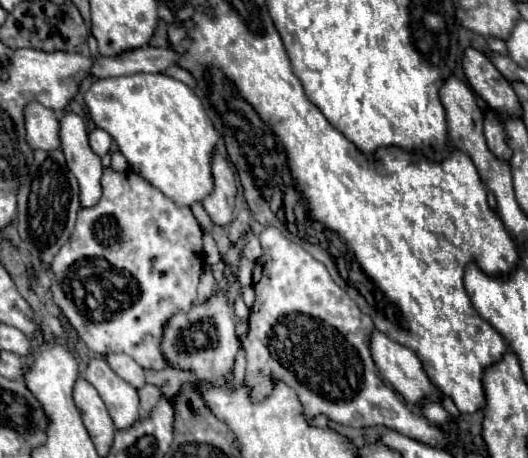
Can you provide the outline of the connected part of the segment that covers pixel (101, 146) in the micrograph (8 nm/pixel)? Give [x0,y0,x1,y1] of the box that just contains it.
[90,129,112,155]

